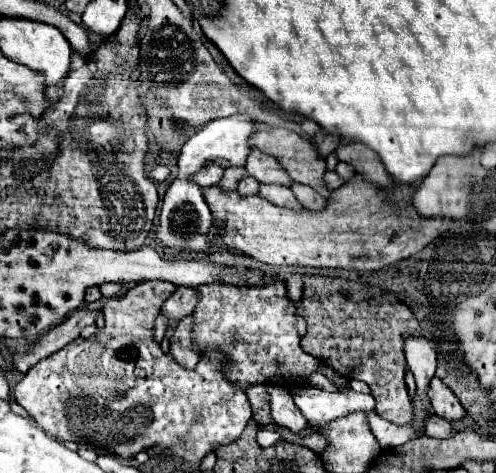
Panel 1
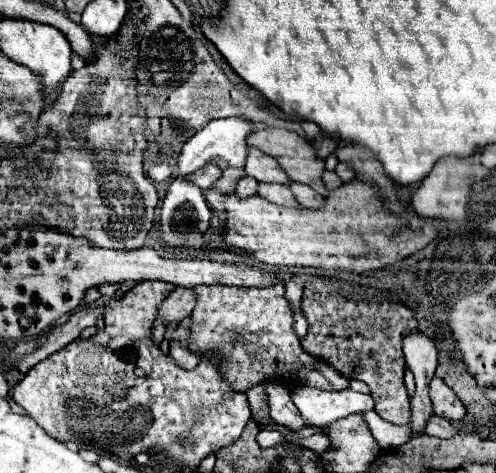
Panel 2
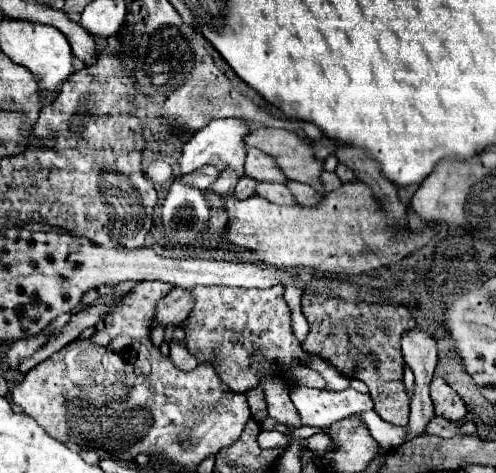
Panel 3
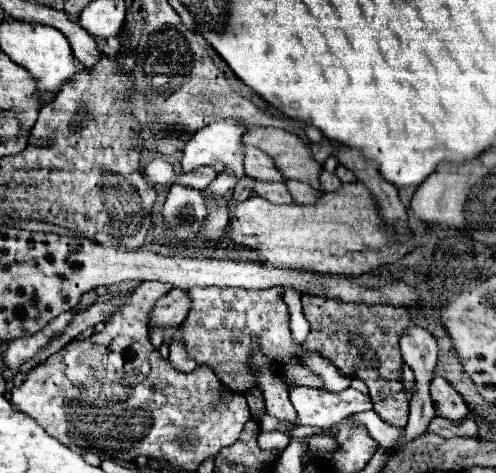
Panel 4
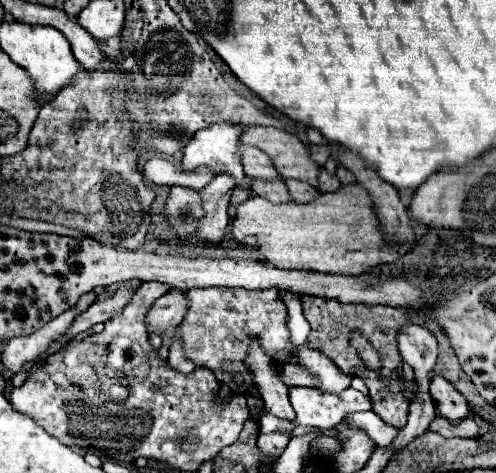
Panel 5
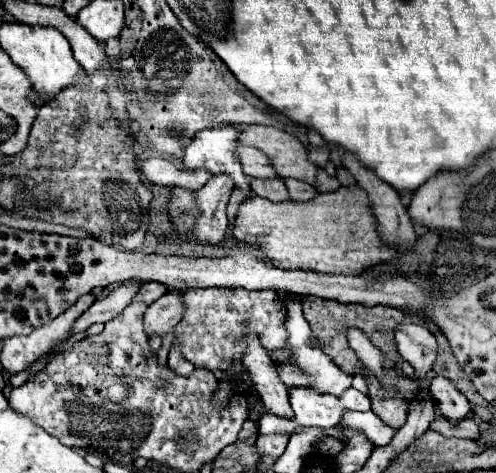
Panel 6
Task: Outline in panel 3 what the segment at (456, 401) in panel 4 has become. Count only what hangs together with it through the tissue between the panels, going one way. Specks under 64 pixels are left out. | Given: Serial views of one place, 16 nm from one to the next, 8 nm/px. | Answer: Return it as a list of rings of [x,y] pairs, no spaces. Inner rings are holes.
[[[434,376],[432,384],[430,384],[430,396],[434,402],[434,410],[438,416],[448,418],[452,422],[464,420],[468,414],[468,408],[464,404],[464,400],[446,384],[444,378]]]

